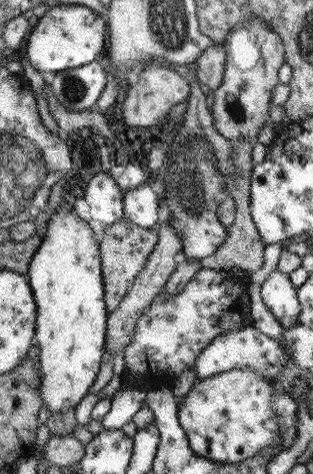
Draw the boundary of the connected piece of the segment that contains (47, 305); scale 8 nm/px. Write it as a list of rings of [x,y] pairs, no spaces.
[[[66,194],[63,202],[56,207],[53,216],[58,217],[54,217],[54,219],[52,218],[48,222],[47,233],[44,236],[43,245],[40,247],[38,254],[34,256],[34,263],[32,263],[31,271],[28,274],[39,305],[39,322],[35,341],[36,345],[40,347],[41,362],[43,367],[43,398],[45,399],[45,404],[48,404],[50,412],[64,411],[68,407],[76,409],[77,403],[80,403],[82,398],[88,393],[90,387],[92,387],[92,384],[96,379],[96,375],[98,375],[98,372],[100,371],[100,363],[102,363],[102,355],[104,355],[104,341],[106,341],[104,333],[107,333],[106,317],[109,317],[108,313],[106,313],[107,307],[104,307],[105,281],[104,272],[102,271],[102,267],[100,267],[100,263],[102,263],[100,244],[94,238],[94,231],[92,230],[92,227],[90,227],[90,223],[88,223],[88,221],[84,221],[82,217],[78,217],[78,215],[76,215],[73,201],[70,201],[70,198],[68,198],[68,195]]]

